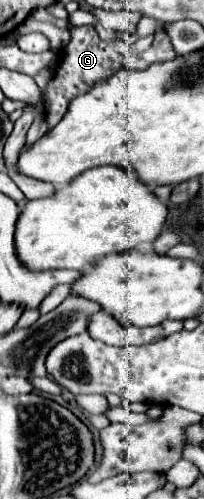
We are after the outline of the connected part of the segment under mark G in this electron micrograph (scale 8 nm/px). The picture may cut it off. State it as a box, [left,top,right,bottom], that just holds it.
[46,26,176,128]

